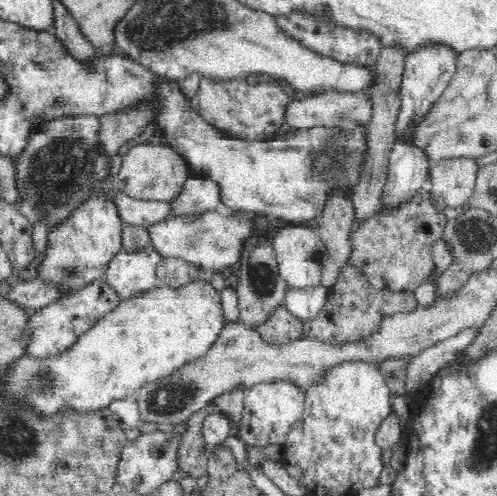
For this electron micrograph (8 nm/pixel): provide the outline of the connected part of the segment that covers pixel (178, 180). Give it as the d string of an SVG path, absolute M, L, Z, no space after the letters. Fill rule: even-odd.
M146 143L134 145L122 156L118 182L134 198L169 202L180 194L190 176L184 159L173 148L166 144Z

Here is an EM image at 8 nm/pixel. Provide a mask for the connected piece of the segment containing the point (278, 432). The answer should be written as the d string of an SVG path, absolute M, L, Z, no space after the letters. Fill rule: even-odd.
M270 382L248 388L243 401L238 438L247 446L263 448L268 444L284 444L292 426L302 418L305 409L305 392L292 382Z

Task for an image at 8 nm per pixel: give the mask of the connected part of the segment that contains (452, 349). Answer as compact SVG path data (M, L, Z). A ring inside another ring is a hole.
M478 327L466 328L457 336L408 357L405 362L403 385L406 393L414 395L435 375L435 372L460 351L464 351L478 334Z

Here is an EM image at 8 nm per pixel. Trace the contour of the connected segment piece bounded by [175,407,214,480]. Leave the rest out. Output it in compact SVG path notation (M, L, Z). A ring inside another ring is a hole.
M207 408L188 418L184 431L180 435L179 448L176 453L176 472L198 480L207 470L208 454L203 451L204 441L200 432L204 418L214 408Z

